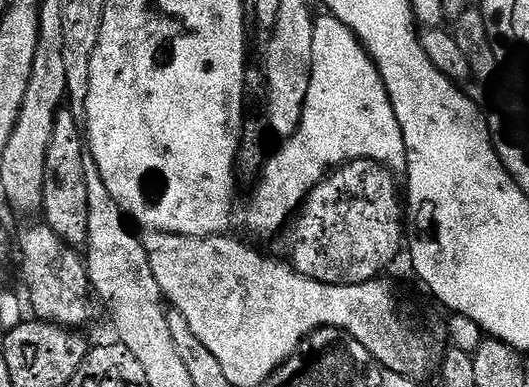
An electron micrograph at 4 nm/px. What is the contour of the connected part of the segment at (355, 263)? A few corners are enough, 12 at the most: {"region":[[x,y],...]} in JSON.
{"region":[[387,167],[329,173],[285,227],[289,265],[375,281],[404,250]]}

